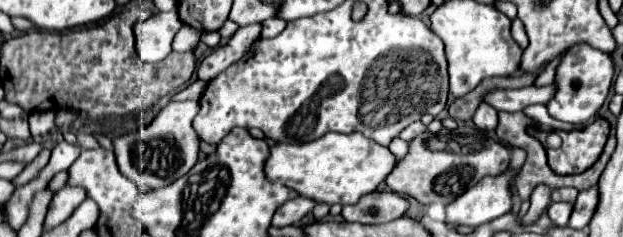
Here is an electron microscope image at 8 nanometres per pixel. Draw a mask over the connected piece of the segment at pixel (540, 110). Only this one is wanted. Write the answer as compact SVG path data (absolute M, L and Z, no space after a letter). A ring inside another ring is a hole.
M542 104L528 106L523 110L523 112L530 118L533 118L533 120L537 121L542 128L547 130L571 131L584 128L584 125L572 125L551 118L547 112L546 106Z

